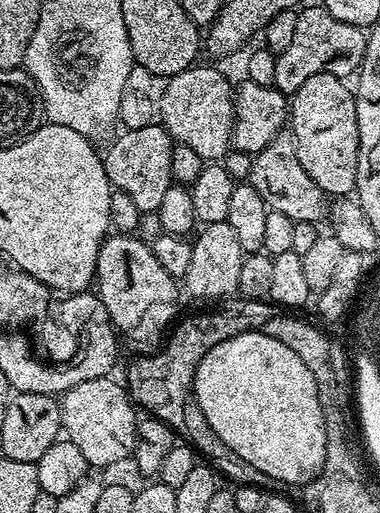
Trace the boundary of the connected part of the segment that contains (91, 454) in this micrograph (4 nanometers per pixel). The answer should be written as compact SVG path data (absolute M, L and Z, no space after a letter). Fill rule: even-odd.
M112 377L82 381L82 385L74 385L69 391L63 392L59 404L63 434L71 443L78 445L78 450L82 452L82 457L86 457L89 468L112 467L135 452L138 411L123 382L115 383Z

